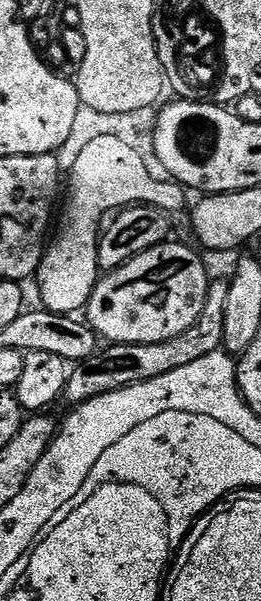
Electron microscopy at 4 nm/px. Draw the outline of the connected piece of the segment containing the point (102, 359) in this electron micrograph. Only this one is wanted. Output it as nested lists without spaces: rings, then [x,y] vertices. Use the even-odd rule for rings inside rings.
[[[227,280],[213,281],[204,301],[204,309],[200,313],[196,325],[192,325],[192,329],[184,329],[184,333],[176,333],[176,337],[159,343],[115,343],[106,345],[106,348],[103,346],[101,349],[96,350],[93,355],[88,356],[82,362],[75,362],[69,368],[66,377],[65,402],[70,402],[70,405],[87,403],[104,393],[112,393],[125,387],[140,385],[144,381],[152,381],[156,377],[164,377],[164,373],[172,373],[172,369],[180,369],[182,366],[190,364],[191,361],[197,361],[199,357],[208,357],[208,353],[216,353],[222,347],[222,338],[224,337],[224,301],[227,298]]]

